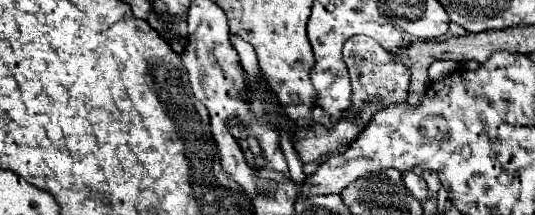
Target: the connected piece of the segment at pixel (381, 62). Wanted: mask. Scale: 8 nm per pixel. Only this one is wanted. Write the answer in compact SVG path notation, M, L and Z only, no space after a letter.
M355 35L347 39L347 43L343 45L343 59L347 63L351 85L353 85L353 105L343 115L357 113L357 109L361 109L365 101L375 97L381 97L383 107L407 99L407 87L411 81L409 69L401 61L391 59L389 53L385 53L385 49L381 49L381 45L375 39L365 35Z

